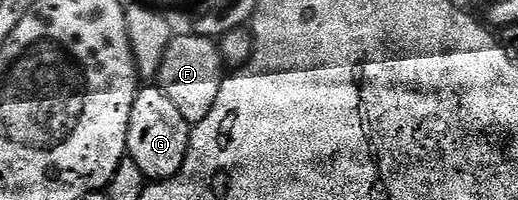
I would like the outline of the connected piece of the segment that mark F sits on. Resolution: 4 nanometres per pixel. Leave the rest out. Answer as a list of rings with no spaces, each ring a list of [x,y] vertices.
[[[189,33],[175,34],[174,40],[164,53],[164,61],[156,79],[163,91],[166,91],[172,101],[176,101],[187,120],[203,119],[216,105],[220,97],[222,80],[224,78],[224,55],[219,44],[213,38]]]

